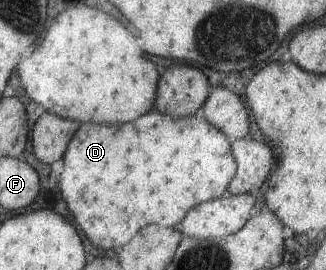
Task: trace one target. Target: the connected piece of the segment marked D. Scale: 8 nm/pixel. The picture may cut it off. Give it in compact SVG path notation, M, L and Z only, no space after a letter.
M154 110L147 112L145 116L139 116L137 120L129 122L129 124L107 124L107 126L103 126L103 124L81 123L77 131L71 136L67 149L63 152L62 160L63 172L57 177L57 187L62 200L69 212L71 212L75 224L77 224L77 228L83 232L93 247L114 251L128 244L129 240L147 224L157 224L159 227L177 227L177 224L181 223L189 208L207 200L220 198L226 194L229 180L233 178L236 170L235 160L231 155L230 140L227 139L223 132L217 130L213 124L209 124L207 120L196 118L194 115L171 119L169 116L164 116Z

